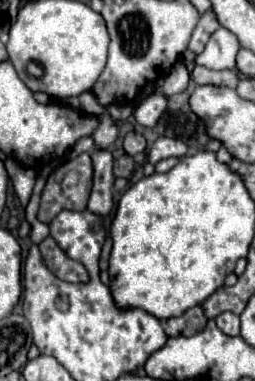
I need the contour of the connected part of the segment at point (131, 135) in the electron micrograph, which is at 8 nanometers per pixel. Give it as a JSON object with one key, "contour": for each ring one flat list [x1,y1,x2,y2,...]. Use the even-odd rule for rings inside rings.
{"contour":[[128,132,128,134,126,134,126,138,124,138,124,150,126,150,126,154,134,156,134,154,138,154,138,152,144,152,144,148,146,148,144,136,140,136,140,134,136,134,136,132]]}

